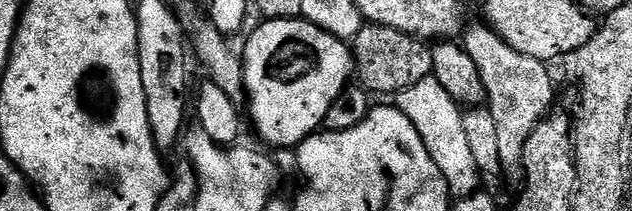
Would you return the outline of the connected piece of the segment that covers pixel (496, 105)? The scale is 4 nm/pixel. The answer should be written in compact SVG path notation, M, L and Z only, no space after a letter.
M483 25L470 26L463 31L462 47L474 60L484 85L486 109L490 116L494 116L494 129L498 132L500 168L505 175L508 173L510 177L519 179L524 165L526 140L530 140L530 132L534 132L534 128L554 106L549 67L530 56L522 56L522 52L514 52L514 48L502 41L495 30Z

